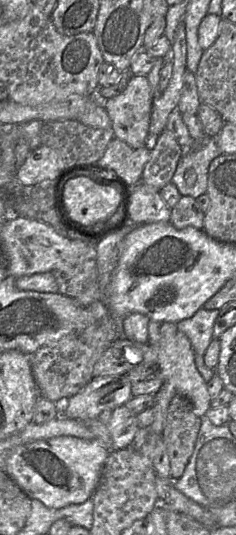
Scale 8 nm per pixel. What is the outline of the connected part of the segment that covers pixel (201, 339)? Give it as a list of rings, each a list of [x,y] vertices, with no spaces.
[[[200,308],[191,318],[176,323],[178,331],[190,340],[196,354],[204,355],[213,337],[213,326],[219,310]]]

